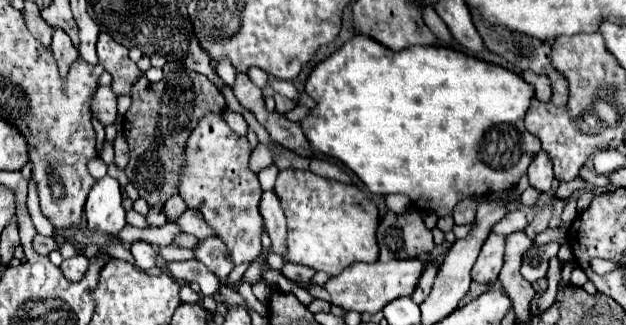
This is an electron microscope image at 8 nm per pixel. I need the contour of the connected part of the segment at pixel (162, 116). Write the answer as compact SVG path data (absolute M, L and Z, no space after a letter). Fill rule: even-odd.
M172 61L164 65L164 71L168 71L168 75L160 83L150 83L142 75L132 85L132 91L130 91L132 105L124 117L124 137L130 145L130 161L126 165L126 175L148 205L164 205L168 197L178 193L178 171L184 165L184 147L190 131L196 127L202 115L206 115L208 111L220 113L226 107L218 87L210 79L204 79L204 75L184 67L182 63L172 63Z

